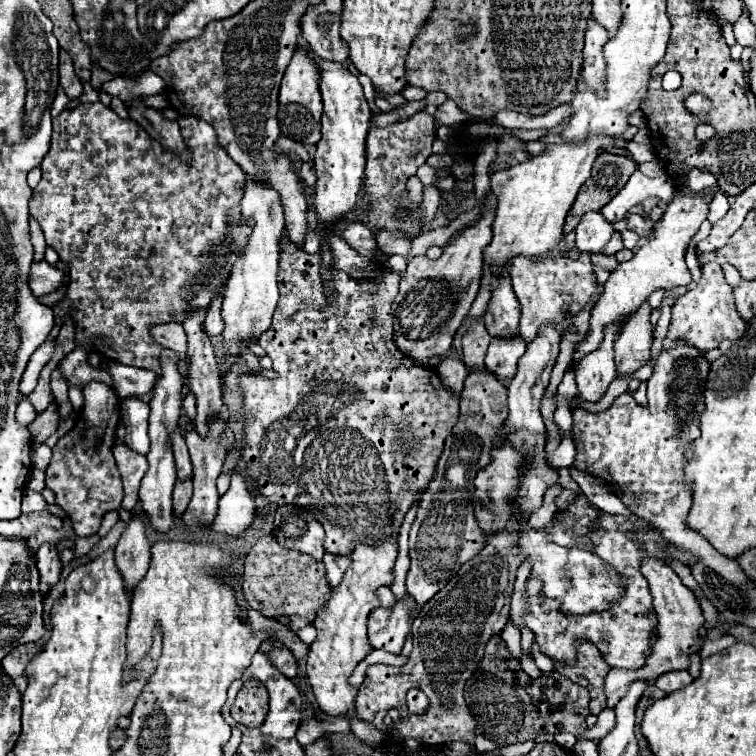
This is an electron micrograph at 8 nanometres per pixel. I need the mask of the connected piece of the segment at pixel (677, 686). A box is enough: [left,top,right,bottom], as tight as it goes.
[656,672,692,694]

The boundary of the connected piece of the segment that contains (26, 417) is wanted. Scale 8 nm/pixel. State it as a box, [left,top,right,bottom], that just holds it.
[15,398,31,426]

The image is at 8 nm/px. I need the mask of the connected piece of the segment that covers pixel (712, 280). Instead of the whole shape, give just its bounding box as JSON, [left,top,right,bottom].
[662,264,746,352]

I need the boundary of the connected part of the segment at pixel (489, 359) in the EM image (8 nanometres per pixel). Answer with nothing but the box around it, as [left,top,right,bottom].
[486,336,526,382]

